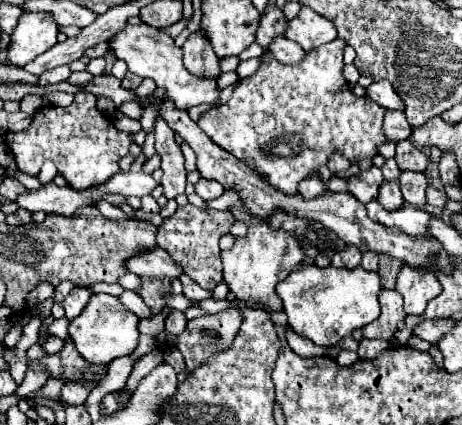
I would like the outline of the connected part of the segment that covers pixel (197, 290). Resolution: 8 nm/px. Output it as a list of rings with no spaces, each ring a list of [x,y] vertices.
[[[190,276],[182,278],[182,286],[184,296],[190,300],[201,301],[212,297],[212,292],[202,289]]]

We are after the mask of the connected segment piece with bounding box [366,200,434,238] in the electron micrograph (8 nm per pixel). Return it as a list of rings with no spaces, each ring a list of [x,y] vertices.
[[[372,200],[368,206],[366,206],[366,210],[368,210],[370,218],[384,226],[398,228],[400,232],[404,232],[412,238],[428,238],[430,236],[428,224],[434,216],[422,208],[412,208],[410,204],[404,204],[396,212],[386,212],[384,208],[380,208],[380,204],[376,200]]]

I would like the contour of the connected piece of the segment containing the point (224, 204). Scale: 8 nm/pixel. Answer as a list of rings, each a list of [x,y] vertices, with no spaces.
[[[225,190],[220,197],[207,201],[207,207],[220,211],[226,211],[232,207],[235,207],[241,211],[246,210],[242,200],[233,190]]]

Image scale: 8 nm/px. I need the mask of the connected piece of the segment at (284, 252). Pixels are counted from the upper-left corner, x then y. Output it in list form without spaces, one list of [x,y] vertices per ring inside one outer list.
[[[268,224],[250,226],[244,238],[236,238],[232,250],[222,252],[224,282],[238,300],[262,304],[272,312],[278,312],[282,310],[282,300],[278,298],[274,288],[280,280],[284,280],[290,272],[294,272],[302,260],[304,252],[300,250],[296,236],[292,236],[290,232],[274,232],[268,228]]]

